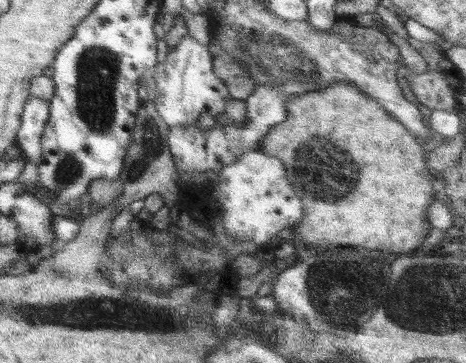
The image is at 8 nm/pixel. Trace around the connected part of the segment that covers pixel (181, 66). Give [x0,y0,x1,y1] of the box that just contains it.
[146,35,234,126]

